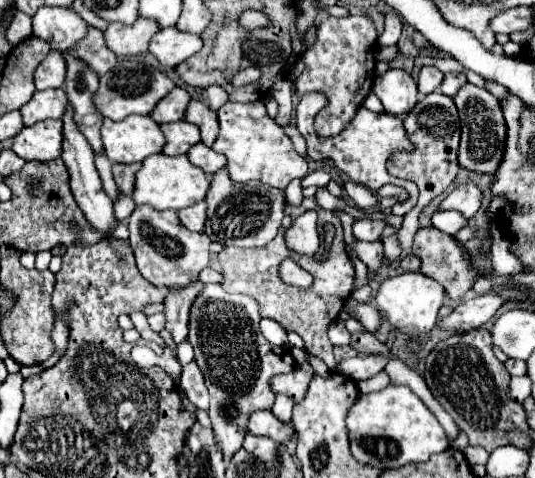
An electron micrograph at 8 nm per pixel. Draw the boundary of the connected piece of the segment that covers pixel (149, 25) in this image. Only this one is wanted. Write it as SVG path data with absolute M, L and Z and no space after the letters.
M138 19L130 27L124 23L110 23L106 31L106 45L116 55L136 55L146 53L152 35L158 31L158 23L152 19Z

